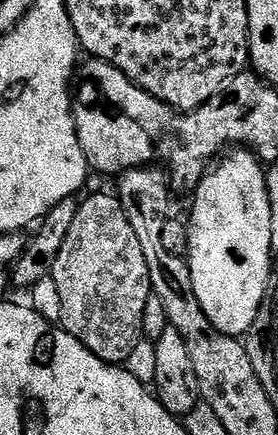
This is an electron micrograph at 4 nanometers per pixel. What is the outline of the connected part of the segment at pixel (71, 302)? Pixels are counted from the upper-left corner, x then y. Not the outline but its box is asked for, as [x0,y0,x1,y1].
[51,193,151,364]

